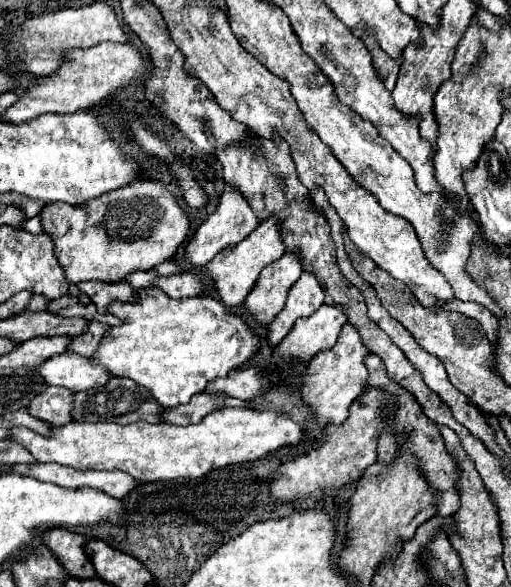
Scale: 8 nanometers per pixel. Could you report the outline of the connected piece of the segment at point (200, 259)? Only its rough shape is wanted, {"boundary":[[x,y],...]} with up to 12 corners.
{"boundary":[[225,185],[217,209],[187,245],[195,267],[237,245],[259,217]]}

